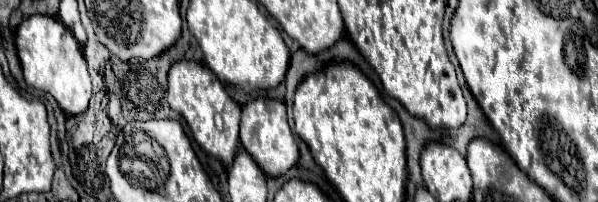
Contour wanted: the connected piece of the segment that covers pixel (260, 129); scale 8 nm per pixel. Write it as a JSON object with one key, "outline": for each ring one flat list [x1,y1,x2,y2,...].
{"outline":[[257,97,243,105,243,115,241,115,241,143,249,151,249,155,255,159,261,169,271,175,283,175,289,171,297,159,299,159,299,149,295,143,295,135,291,133,291,127,287,123,287,113,285,113,285,103,269,97]]}

